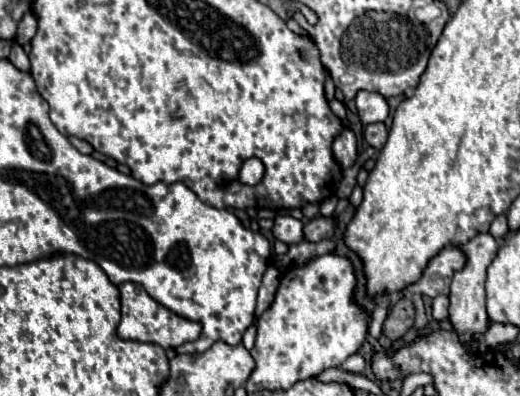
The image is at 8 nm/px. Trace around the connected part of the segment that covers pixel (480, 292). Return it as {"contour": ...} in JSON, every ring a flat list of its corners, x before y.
{"contour":[[479,233,473,239,469,239,463,245,455,245,459,251,463,251,465,255,465,267,459,269,453,275,451,281,451,293,449,293,449,317,455,325,455,331,459,333,461,341,469,341,473,337,479,337,485,333,487,327,487,311,485,311,485,279,487,279,487,265,493,261,495,257,495,249,499,247,497,239,491,233]]}

